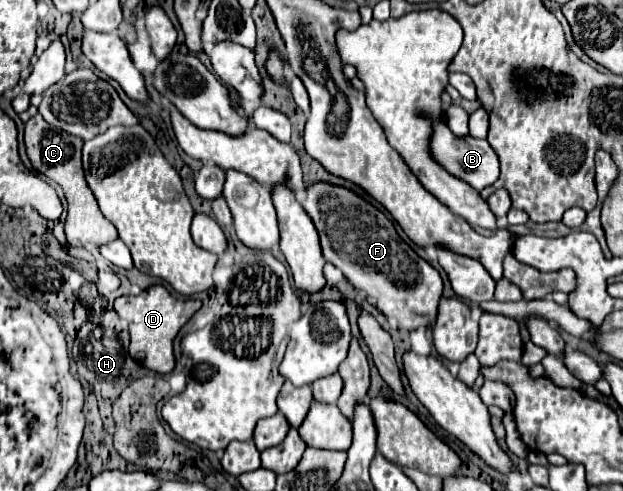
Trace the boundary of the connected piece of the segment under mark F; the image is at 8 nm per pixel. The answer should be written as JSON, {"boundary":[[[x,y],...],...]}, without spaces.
{"boundary":[[[315,181],[301,193],[301,205],[311,215],[321,237],[323,257],[339,267],[355,289],[375,297],[379,309],[403,329],[427,327],[437,315],[441,299],[441,275],[411,245],[399,237],[395,221],[347,187]]]}

